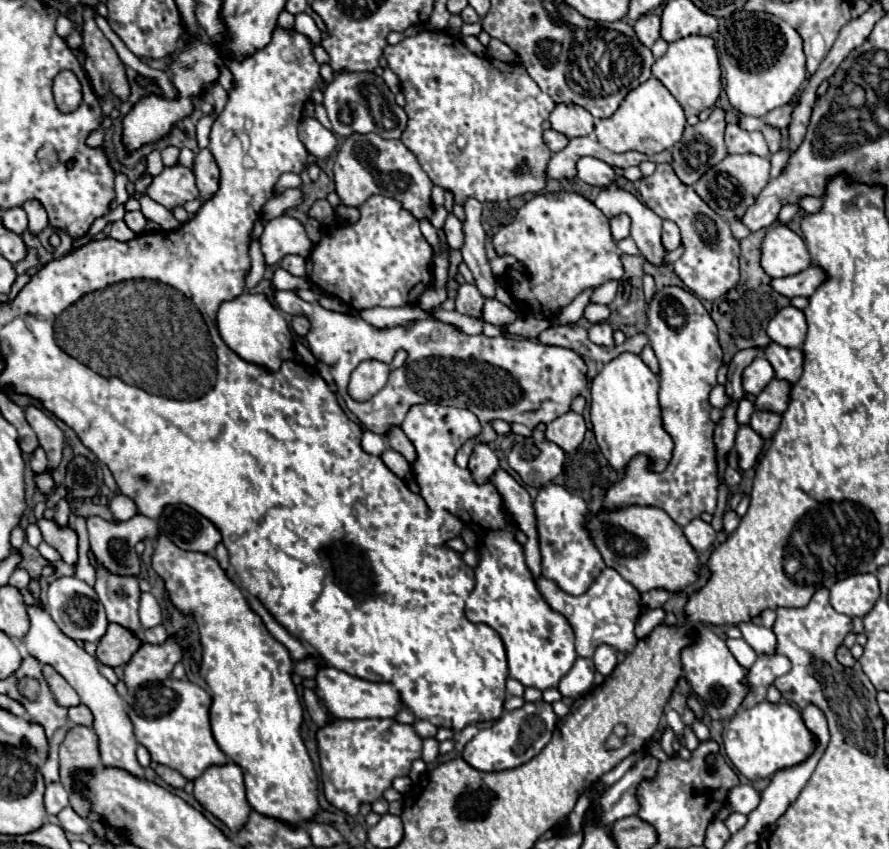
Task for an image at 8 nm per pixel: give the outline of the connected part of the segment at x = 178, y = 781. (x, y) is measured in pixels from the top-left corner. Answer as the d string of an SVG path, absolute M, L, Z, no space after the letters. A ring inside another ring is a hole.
M156 765L156 769L154 769L170 787L174 787L174 789L184 789L184 785L186 785L186 779L178 773L178 771L174 771L174 769L170 769L170 767L166 767L166 765Z

